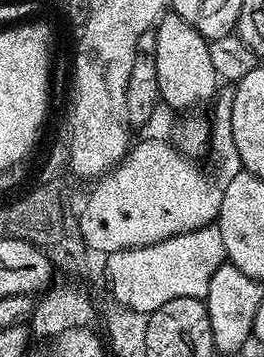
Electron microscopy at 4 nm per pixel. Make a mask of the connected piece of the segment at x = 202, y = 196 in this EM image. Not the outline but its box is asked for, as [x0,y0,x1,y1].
[79,84,243,255]

